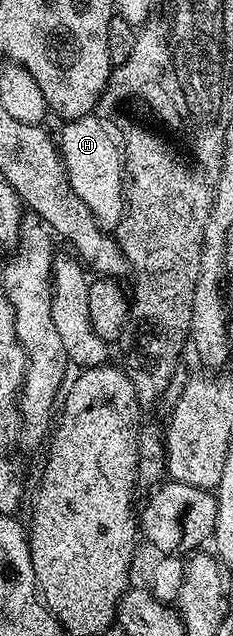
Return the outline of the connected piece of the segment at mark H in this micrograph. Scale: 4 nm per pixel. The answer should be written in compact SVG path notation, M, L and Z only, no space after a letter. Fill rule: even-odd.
M94 112L66 123L61 138L59 136L59 149L65 163L70 191L89 206L101 229L113 232L121 222L126 207L124 201L125 137L112 117L109 119L99 115ZM109 150L117 154L117 166L113 166L113 174L109 174L109 166L101 166L101 162L109 158Z

